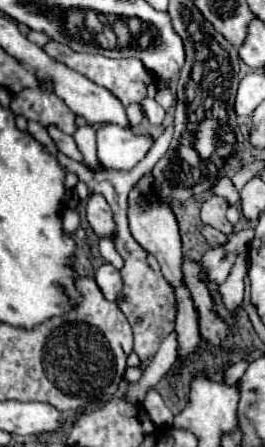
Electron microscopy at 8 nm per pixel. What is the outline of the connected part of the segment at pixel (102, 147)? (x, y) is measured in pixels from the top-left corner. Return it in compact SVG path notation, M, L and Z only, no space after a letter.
M118 125L98 129L98 159L104 169L132 169L152 147L152 137Z

